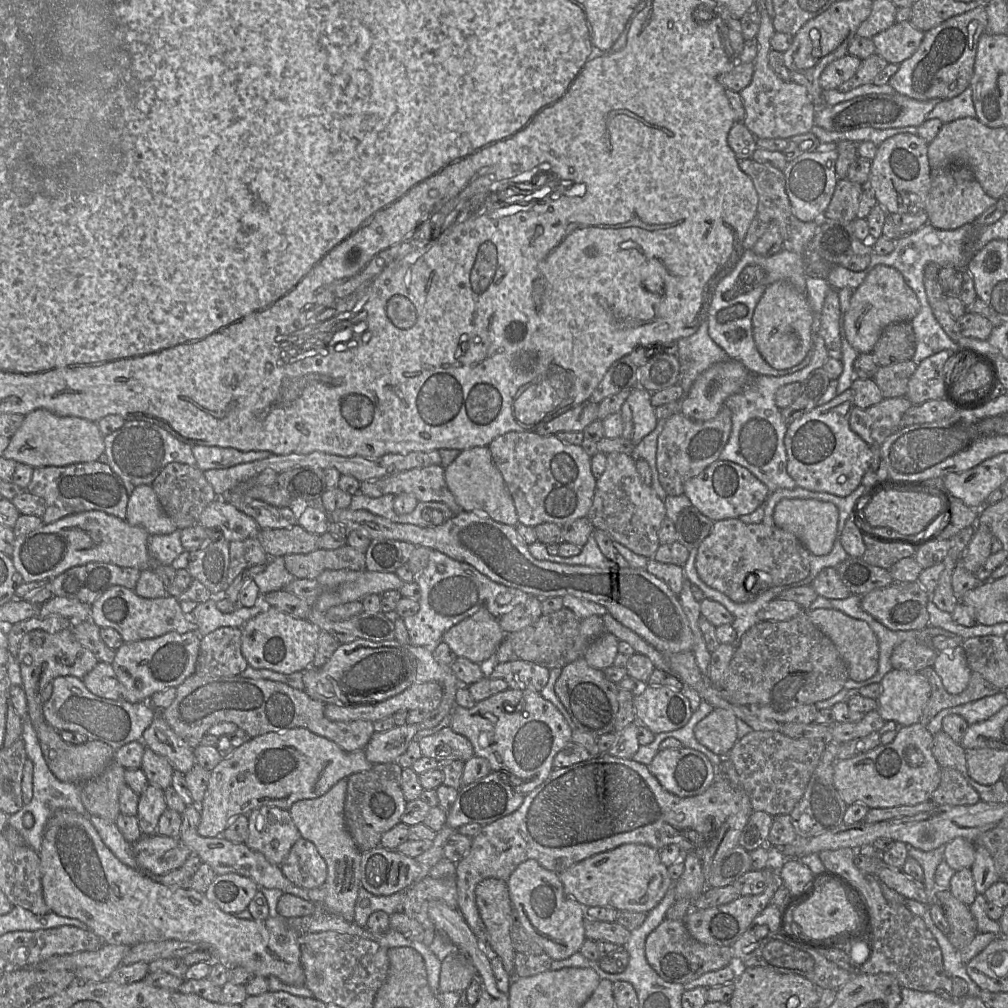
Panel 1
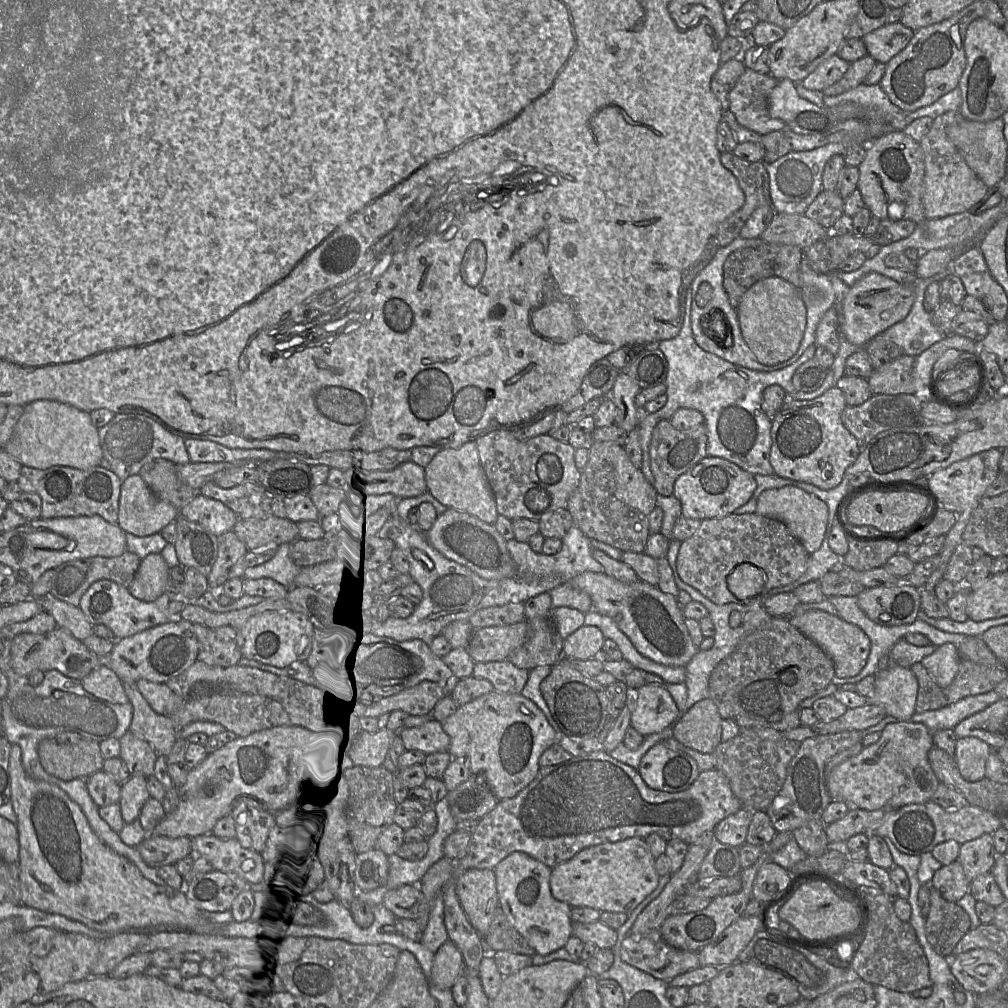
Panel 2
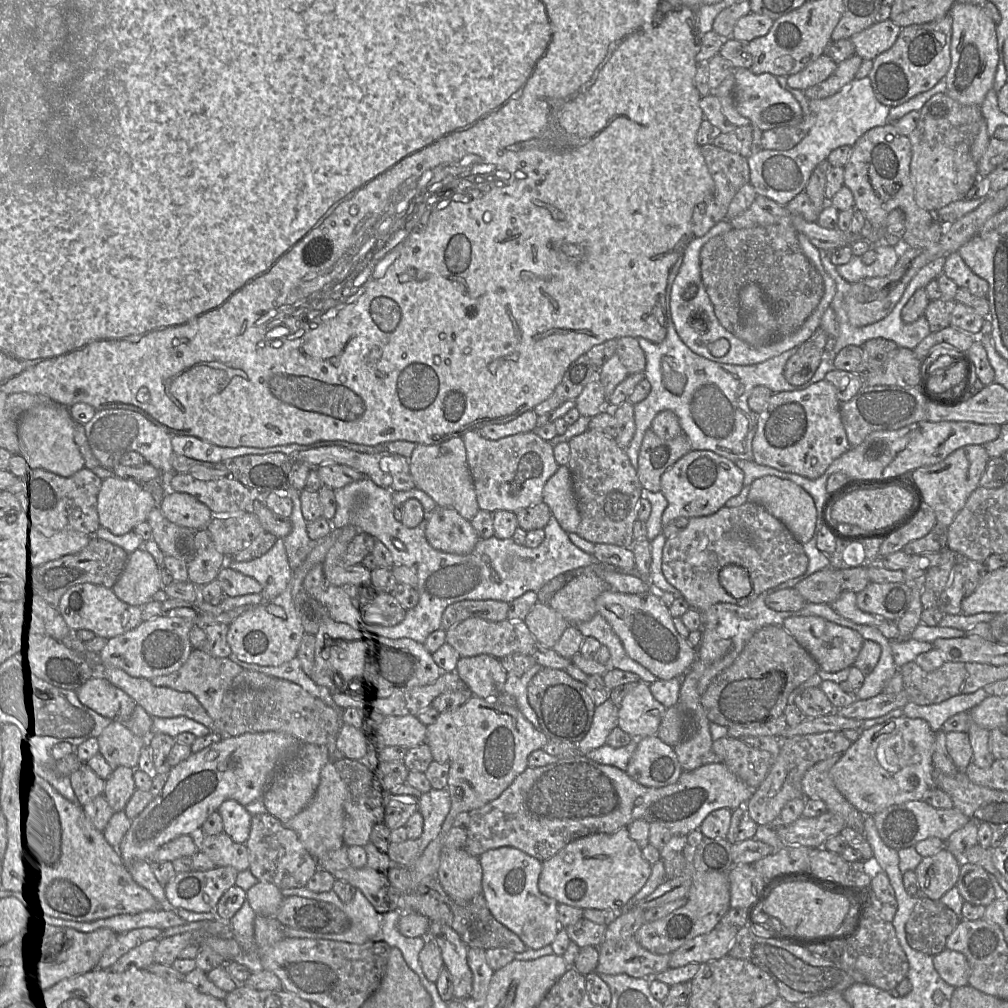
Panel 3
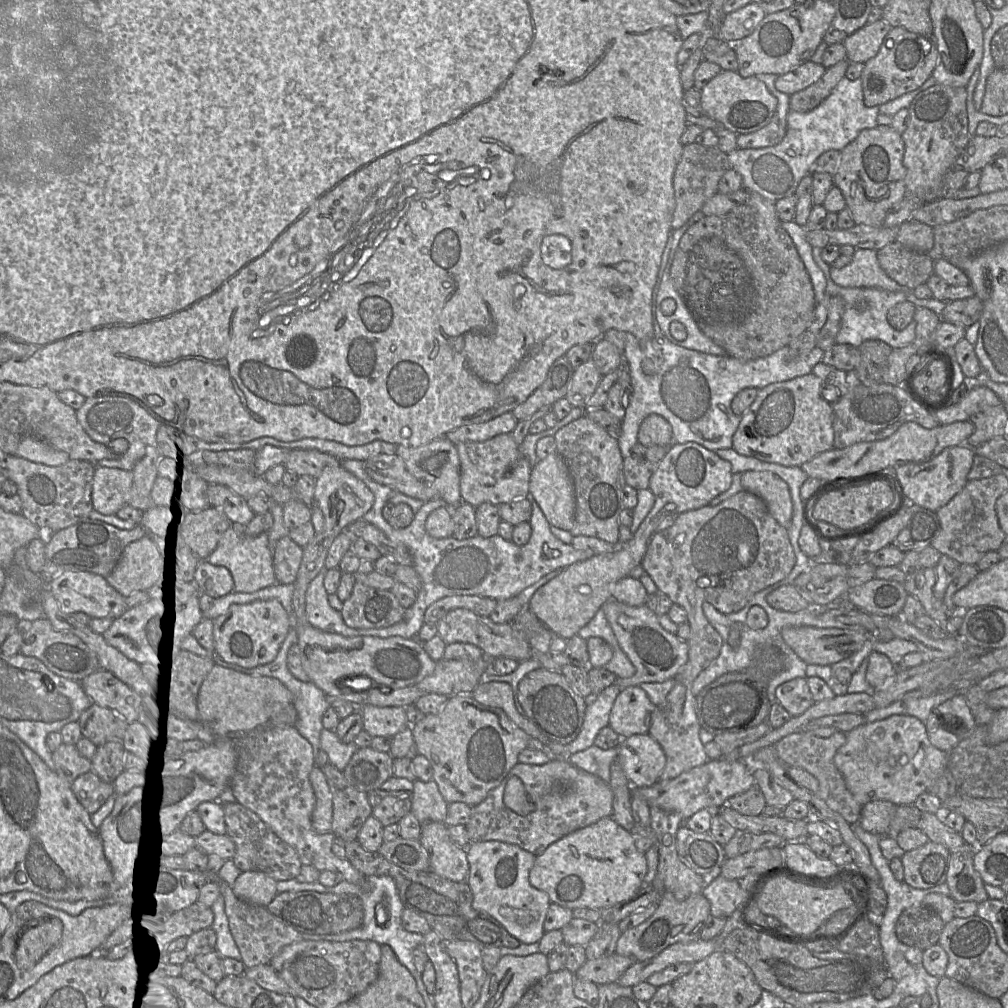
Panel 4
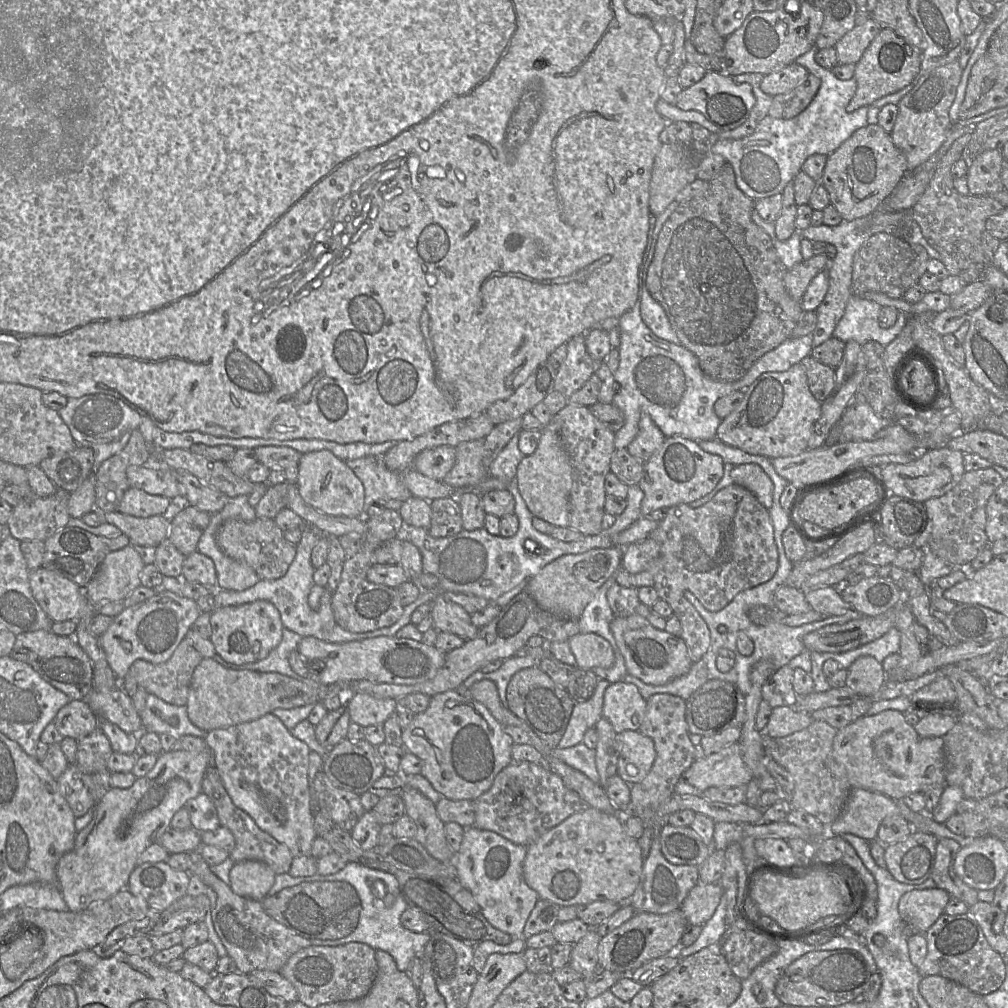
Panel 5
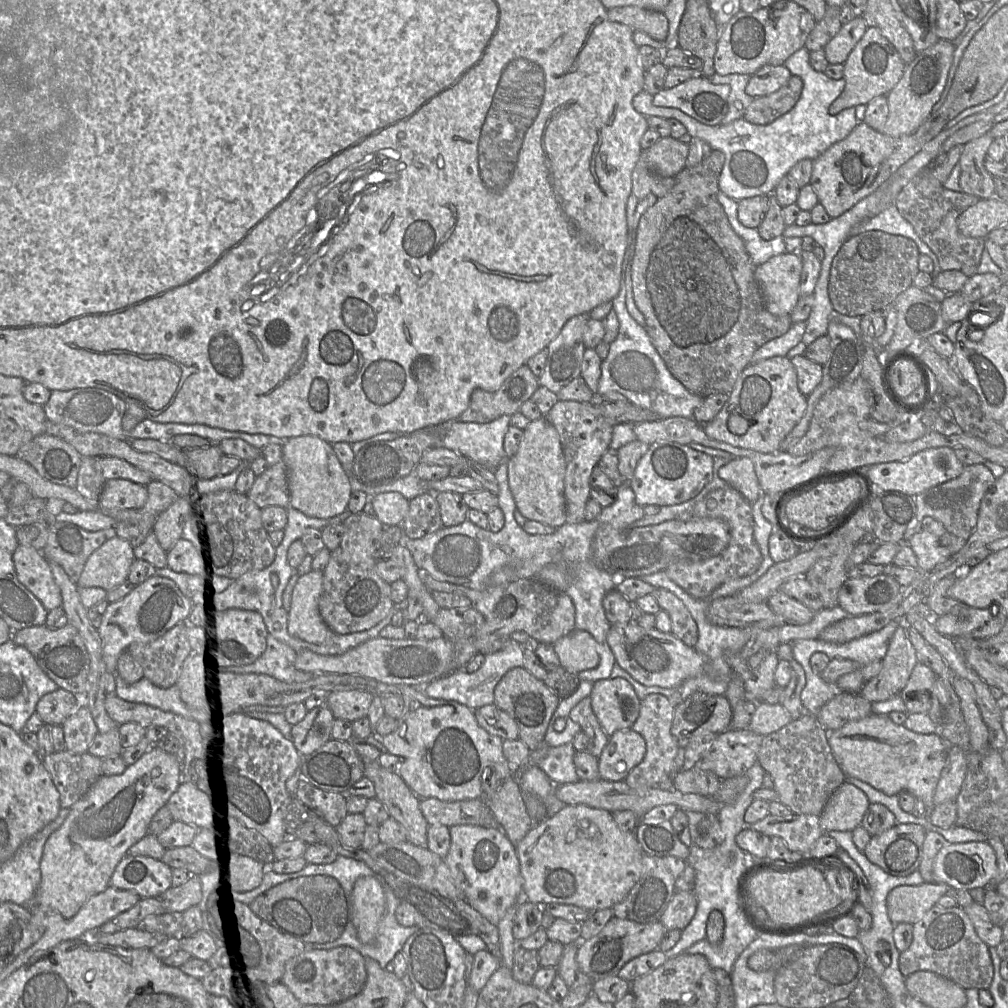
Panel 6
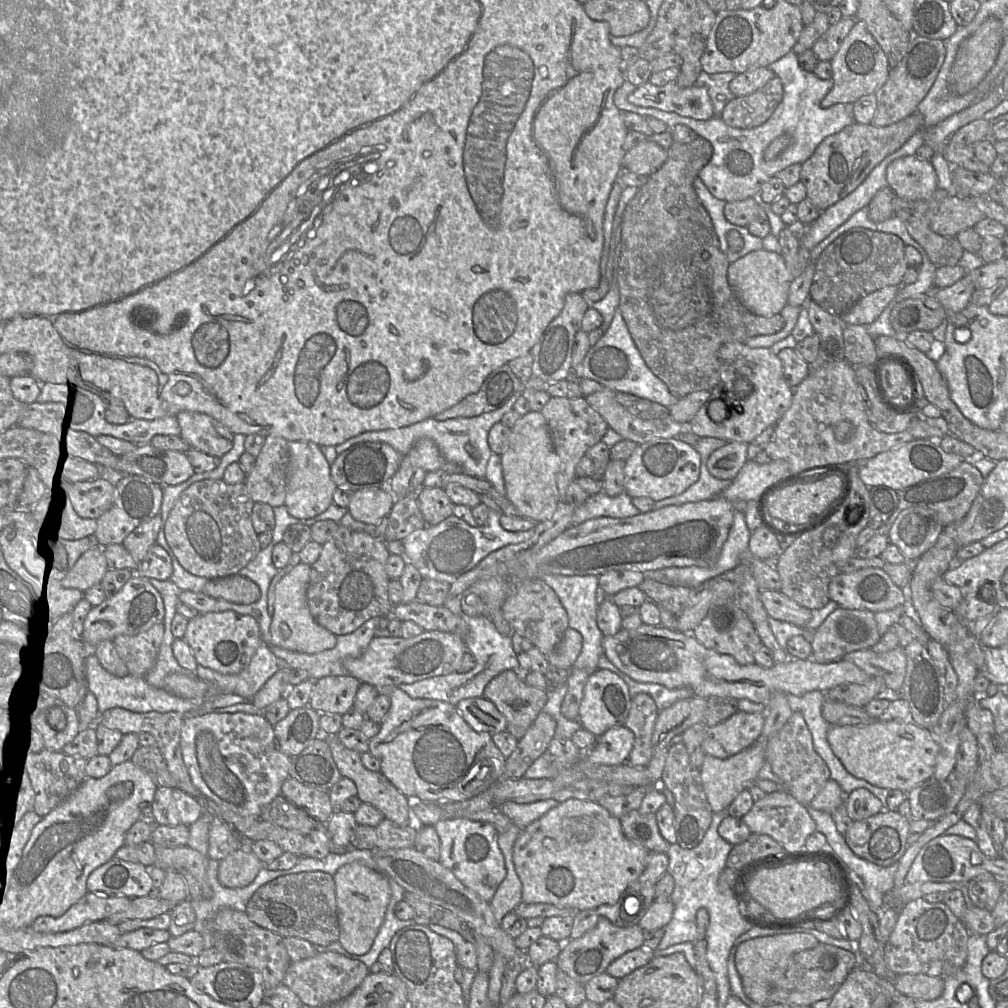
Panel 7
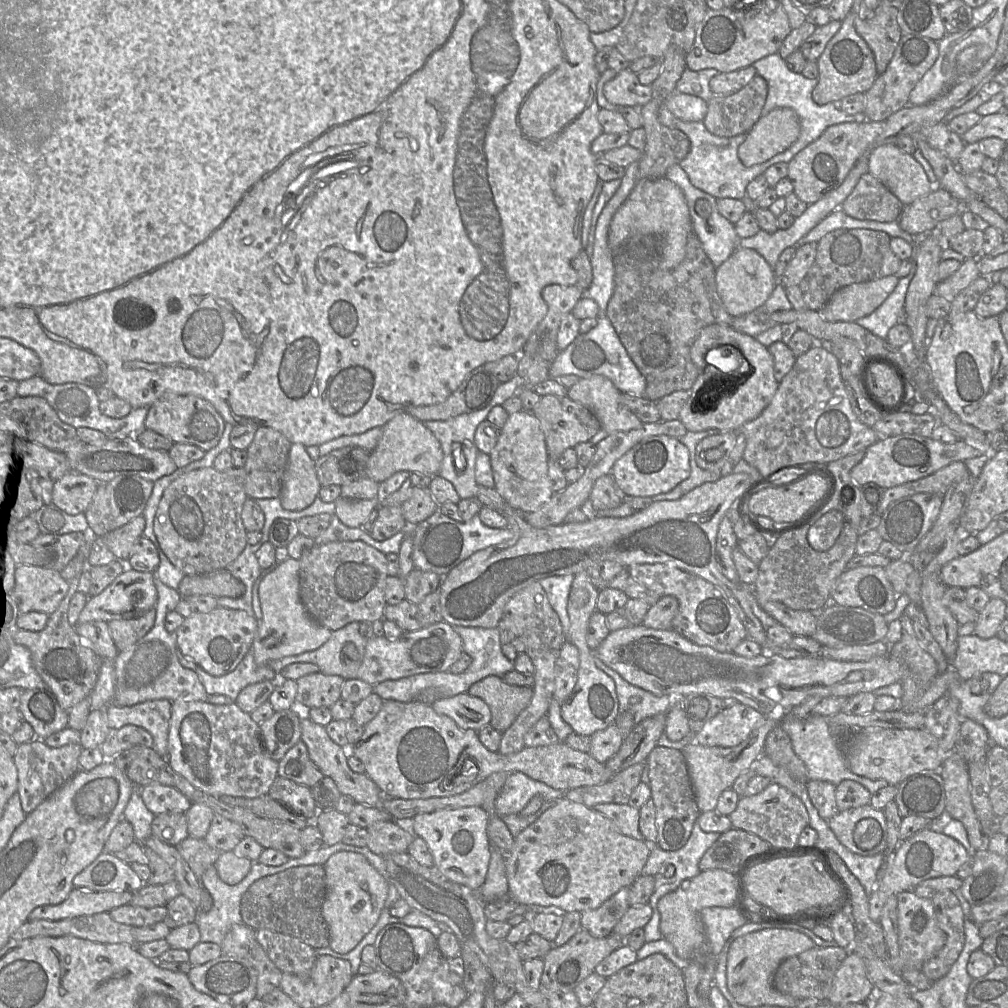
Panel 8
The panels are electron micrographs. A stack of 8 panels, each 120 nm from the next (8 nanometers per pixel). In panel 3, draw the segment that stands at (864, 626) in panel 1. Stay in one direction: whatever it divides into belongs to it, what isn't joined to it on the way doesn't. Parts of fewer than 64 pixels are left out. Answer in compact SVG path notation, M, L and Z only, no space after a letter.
M819 616L787 618L783 622L783 628L809 652L817 662L819 669L831 673L852 667L865 641L857 631Z

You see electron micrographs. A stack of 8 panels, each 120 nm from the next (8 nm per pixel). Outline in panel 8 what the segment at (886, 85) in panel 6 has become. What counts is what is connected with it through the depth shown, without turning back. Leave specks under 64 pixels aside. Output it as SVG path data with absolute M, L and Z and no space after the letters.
M850 12L841 21L841 28L828 42L821 56L816 60L818 83L812 92L812 99L817 105L841 101L856 93L866 93L878 77L873 52L865 40L856 32L853 14Z

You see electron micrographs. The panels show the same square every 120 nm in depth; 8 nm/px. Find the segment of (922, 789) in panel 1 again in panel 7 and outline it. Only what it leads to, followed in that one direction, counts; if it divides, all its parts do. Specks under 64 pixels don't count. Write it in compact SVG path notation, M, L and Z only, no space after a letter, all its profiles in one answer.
M876 720L867 725L830 726L827 740L849 773L874 786L907 793L934 776L936 740L931 730L912 722Z

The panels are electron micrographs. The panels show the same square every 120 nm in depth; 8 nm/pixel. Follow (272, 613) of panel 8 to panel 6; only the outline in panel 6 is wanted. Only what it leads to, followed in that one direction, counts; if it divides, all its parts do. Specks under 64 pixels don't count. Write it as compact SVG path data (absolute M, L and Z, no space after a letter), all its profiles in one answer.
M312 569L302 574L291 592L288 608L288 635L306 642L330 641L335 632L324 622L319 612L319 599L323 589L323 570Z

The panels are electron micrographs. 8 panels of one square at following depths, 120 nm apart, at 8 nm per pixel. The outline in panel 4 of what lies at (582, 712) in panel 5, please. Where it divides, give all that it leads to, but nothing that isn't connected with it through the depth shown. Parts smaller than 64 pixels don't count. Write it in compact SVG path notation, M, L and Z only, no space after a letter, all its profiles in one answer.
M614 683L587 702L581 731L575 740L566 745L570 754L594 745L599 731L609 725L610 712L619 692L619 687Z

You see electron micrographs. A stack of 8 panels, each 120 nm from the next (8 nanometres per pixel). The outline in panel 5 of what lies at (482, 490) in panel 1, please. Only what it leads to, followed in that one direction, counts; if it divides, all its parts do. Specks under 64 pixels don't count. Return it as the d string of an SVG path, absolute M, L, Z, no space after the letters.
M437 446L420 452L415 457L412 468L428 478L443 481L452 469L455 459L454 447Z

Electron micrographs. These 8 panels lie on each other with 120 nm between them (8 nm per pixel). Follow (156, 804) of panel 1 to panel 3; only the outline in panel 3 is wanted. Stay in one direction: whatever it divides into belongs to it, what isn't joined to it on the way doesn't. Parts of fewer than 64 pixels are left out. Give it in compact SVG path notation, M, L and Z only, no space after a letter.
M119 766L113 769L110 777L106 779L103 796L116 813L124 811L136 789L133 769Z

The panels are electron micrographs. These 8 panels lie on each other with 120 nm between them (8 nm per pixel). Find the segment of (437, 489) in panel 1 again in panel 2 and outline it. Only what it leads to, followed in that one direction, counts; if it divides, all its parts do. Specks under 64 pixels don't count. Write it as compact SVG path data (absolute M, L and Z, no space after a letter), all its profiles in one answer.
M411 460L393 470L344 471L342 475L343 494L391 493L406 498L425 492L425 469Z

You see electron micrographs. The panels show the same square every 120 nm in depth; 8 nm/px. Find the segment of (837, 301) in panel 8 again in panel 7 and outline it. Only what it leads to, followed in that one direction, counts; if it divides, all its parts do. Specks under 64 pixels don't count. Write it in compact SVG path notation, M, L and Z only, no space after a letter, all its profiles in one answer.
M887 286L860 299L849 311L839 315L847 325L874 322L899 292L900 286Z

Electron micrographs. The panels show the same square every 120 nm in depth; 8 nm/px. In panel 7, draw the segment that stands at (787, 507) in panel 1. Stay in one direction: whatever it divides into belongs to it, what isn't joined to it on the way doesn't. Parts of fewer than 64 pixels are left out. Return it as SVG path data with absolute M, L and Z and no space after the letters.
M726 442L709 456L708 471L718 479L733 480L749 460L747 450L747 443Z

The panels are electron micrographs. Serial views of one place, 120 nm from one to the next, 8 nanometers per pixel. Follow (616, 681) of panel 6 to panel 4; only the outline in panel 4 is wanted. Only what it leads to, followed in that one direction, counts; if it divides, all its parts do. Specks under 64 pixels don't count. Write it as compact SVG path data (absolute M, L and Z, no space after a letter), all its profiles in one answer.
M640 686L620 690L612 706L609 726L622 739L648 734L656 706Z

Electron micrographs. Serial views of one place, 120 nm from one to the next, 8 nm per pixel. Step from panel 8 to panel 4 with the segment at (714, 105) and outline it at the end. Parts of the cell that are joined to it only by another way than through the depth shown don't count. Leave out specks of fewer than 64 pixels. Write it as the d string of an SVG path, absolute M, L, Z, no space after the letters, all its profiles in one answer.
M843 60L826 69L823 76L809 87L790 95L789 109L793 112L806 113L820 105L845 77L851 62Z

